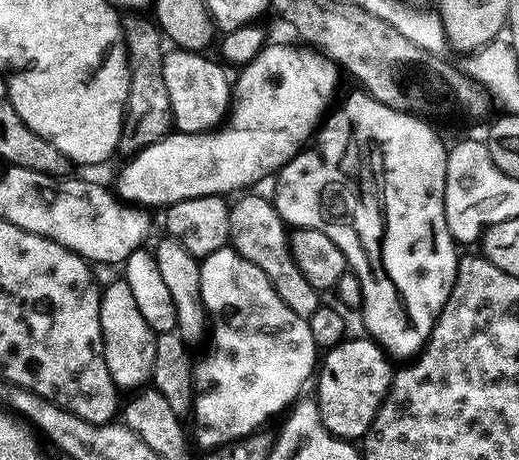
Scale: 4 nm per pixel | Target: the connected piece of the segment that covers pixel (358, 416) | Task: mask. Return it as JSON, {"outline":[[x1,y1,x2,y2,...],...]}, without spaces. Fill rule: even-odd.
{"outline":[[368,337,346,338,337,347,328,348,324,352,316,376,315,402,321,410,321,424,332,435,346,441,357,441,369,431,395,374,394,368,389,368,388,361,390,362,382,347]]}

